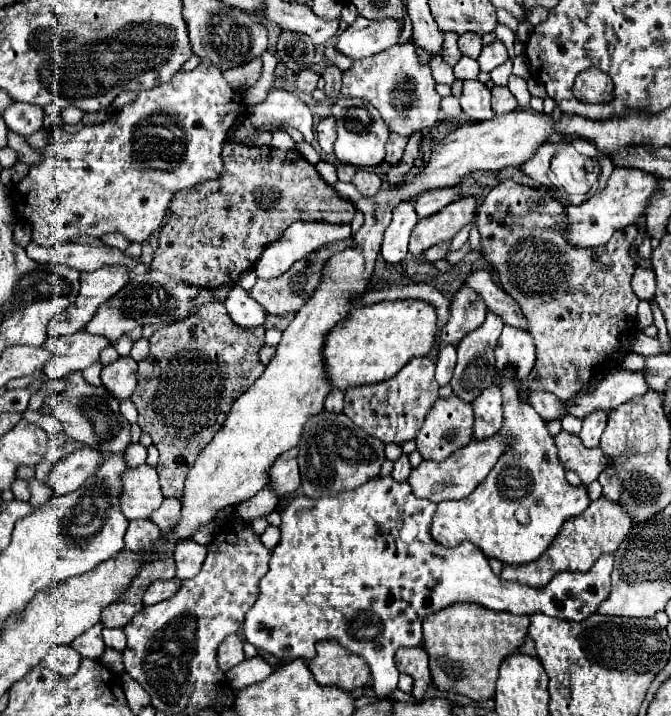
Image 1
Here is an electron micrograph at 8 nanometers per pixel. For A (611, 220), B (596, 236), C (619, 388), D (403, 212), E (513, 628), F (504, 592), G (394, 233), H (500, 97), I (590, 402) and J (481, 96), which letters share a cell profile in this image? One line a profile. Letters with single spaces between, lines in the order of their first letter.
A B
C I
D G
E
F
H
J

